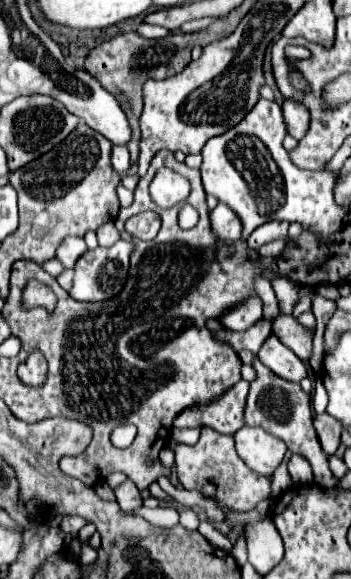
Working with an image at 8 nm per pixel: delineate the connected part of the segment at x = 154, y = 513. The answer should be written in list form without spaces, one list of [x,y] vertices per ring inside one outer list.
[[[143,506],[143,508],[137,508],[128,514],[139,514],[145,520],[153,522],[155,526],[171,526],[171,524],[177,524],[179,522],[179,514],[171,506],[159,506],[155,510],[149,510],[149,508]]]

